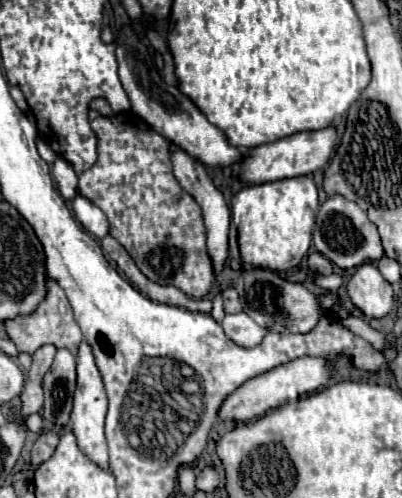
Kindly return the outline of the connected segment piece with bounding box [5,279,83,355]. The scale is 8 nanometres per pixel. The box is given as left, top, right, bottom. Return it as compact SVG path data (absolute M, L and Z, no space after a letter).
M47 279L47 289L49 289L47 297L43 299L43 303L39 303L39 307L33 315L25 315L25 317L5 321L7 335L17 345L19 351L29 353L29 355L33 355L45 343L53 343L55 347L69 349L73 355L77 355L77 347L79 347L83 335L81 335L81 329L79 329L79 325L73 317L73 309L71 309L65 293L63 293L63 289L55 281Z

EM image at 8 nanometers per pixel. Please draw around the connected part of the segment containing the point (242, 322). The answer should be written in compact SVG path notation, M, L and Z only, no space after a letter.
M247 313L225 315L225 319L221 321L221 327L231 341L235 341L237 345L247 347L247 349L257 347L267 333L267 329L257 325Z

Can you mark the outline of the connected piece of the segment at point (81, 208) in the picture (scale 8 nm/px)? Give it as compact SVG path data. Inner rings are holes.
M77 195L73 201L71 201L71 207L73 207L73 213L77 217L77 221L91 233L95 235L97 239L103 239L107 233L109 233L109 223L107 223L107 217L105 213L93 205L89 199Z

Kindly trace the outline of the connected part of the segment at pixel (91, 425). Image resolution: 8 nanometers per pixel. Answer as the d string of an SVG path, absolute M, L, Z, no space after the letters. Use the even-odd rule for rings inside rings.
M83 341L79 347L79 357L77 357L77 389L73 397L73 411L71 411L71 431L77 437L77 445L87 455L87 459L101 469L109 471L109 455L107 455L107 441L103 433L103 423L105 423L105 413L107 413L107 395L103 387L101 373L95 365L91 347Z

